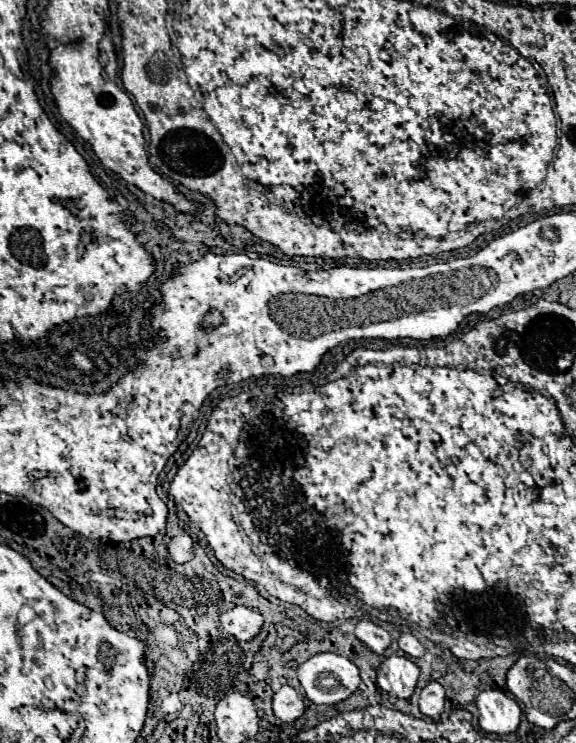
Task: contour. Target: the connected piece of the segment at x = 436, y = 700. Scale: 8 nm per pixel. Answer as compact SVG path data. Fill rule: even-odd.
M430 681L420 691L420 711L430 719L440 719L444 709L444 687L436 681Z

